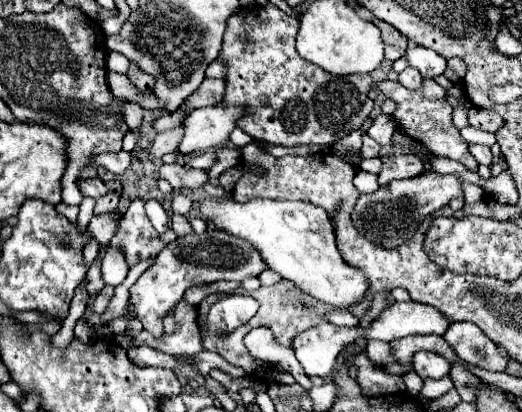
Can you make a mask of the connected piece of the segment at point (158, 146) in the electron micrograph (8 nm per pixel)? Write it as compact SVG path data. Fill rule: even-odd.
M178 124L176 128L172 130L164 130L160 134L156 134L154 142L152 142L152 148L150 148L150 156L152 158L162 158L164 154L168 152L176 152L178 150L178 144L180 144L180 136L182 136L182 130L184 126Z

